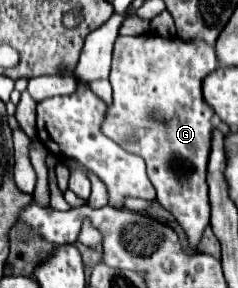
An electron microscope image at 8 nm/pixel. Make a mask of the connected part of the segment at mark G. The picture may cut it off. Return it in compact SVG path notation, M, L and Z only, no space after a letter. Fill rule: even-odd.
M153 32L141 36L119 36L113 48L113 66L109 82L113 86L113 104L107 108L107 116L101 124L101 132L117 142L123 150L139 154L147 164L147 174L157 190L159 204L169 210L183 226L189 246L195 248L203 230L209 226L209 196L207 196L207 158L211 152L213 136L213 110L201 96L203 78L217 68L217 56L213 46L203 40L163 38Z

